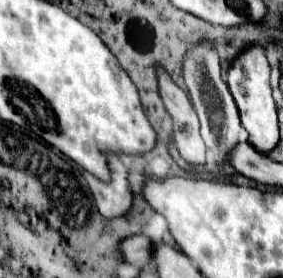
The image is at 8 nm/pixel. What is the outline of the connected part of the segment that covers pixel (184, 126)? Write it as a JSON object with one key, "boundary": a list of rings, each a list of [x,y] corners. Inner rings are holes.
{"boundary":[[[157,65],[157,79],[159,79],[159,95],[173,119],[173,141],[181,157],[193,165],[203,165],[205,143],[199,135],[199,117],[191,107],[191,99],[187,99],[187,93],[177,83],[173,83],[167,71],[159,65]]]}

